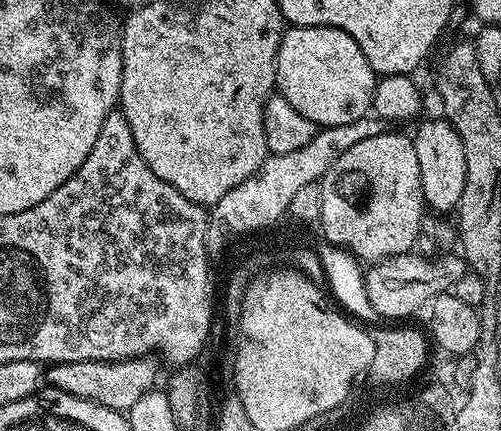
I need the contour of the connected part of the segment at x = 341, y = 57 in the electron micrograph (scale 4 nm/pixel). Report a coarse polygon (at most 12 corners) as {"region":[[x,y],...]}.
{"region":[[333,26],[285,29],[276,90],[317,128],[369,117],[377,77]]}

